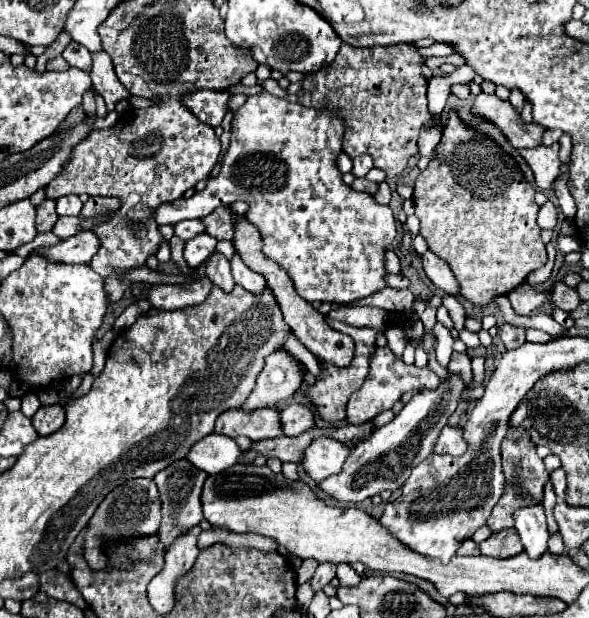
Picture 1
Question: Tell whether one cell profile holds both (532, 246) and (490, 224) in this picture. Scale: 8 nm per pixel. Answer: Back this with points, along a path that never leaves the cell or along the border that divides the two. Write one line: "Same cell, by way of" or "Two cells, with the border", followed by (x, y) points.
Same cell, by way of (530, 248)

